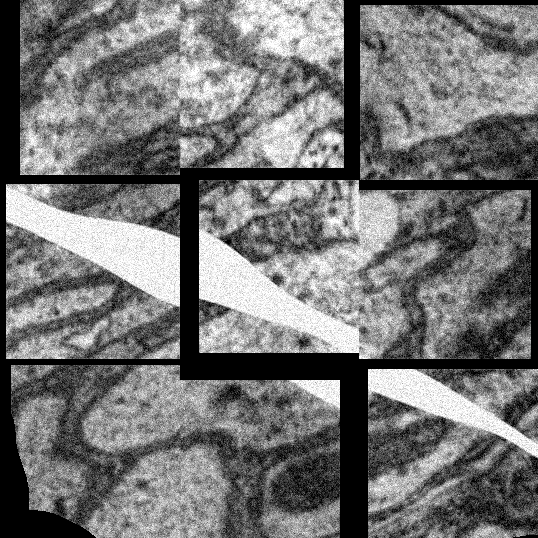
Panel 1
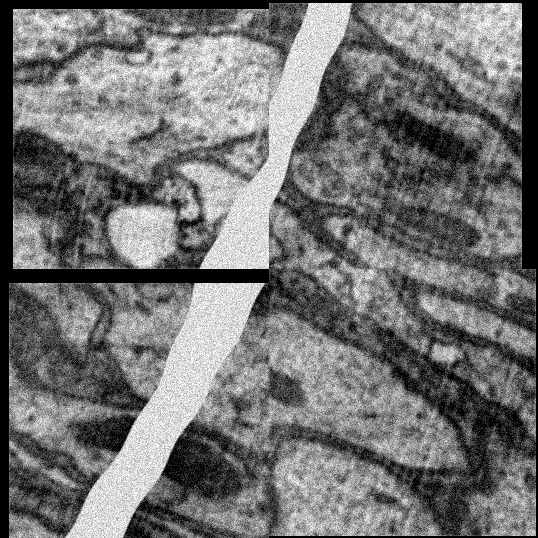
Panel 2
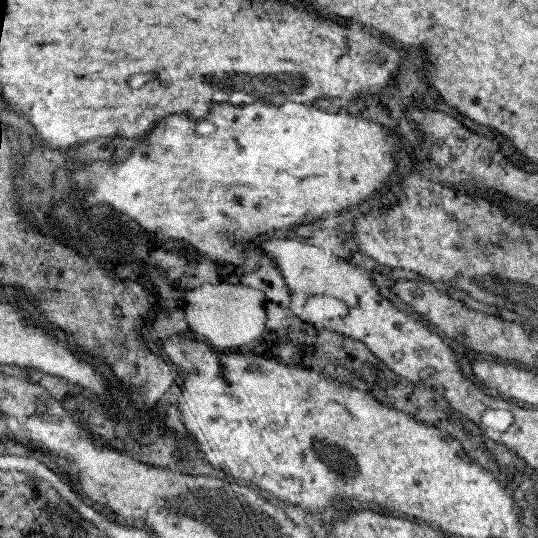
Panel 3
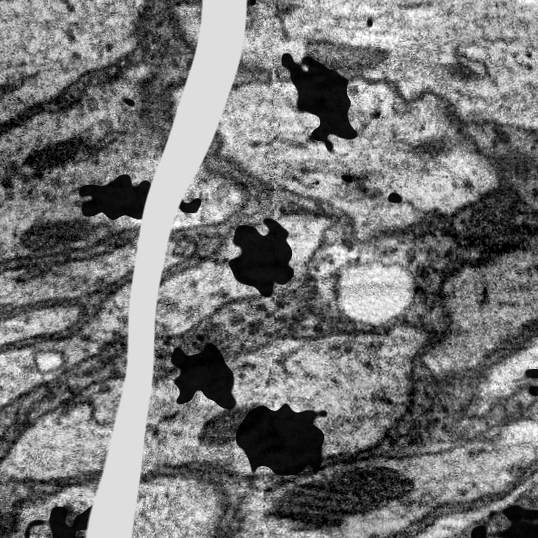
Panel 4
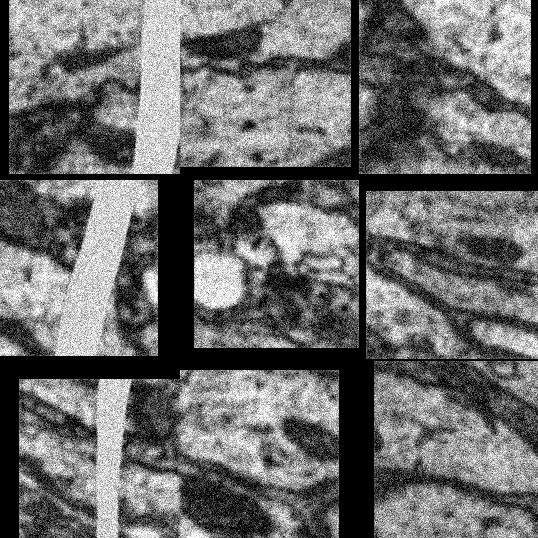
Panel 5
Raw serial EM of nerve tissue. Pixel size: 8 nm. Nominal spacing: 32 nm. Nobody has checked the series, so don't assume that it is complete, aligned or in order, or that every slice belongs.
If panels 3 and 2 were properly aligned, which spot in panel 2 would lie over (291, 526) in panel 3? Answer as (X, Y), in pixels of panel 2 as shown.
(250, 475)

